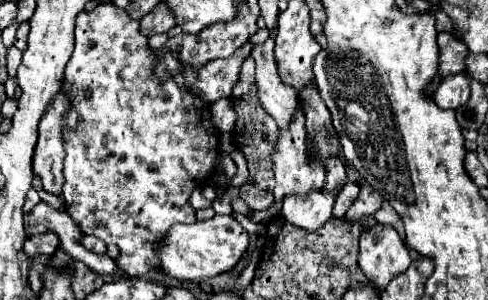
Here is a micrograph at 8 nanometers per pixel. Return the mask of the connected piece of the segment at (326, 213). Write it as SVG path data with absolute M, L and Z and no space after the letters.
M321 189L313 191L313 195L289 195L289 199L283 199L281 215L293 225L315 231L331 219L337 193L339 189L331 193L325 193Z

